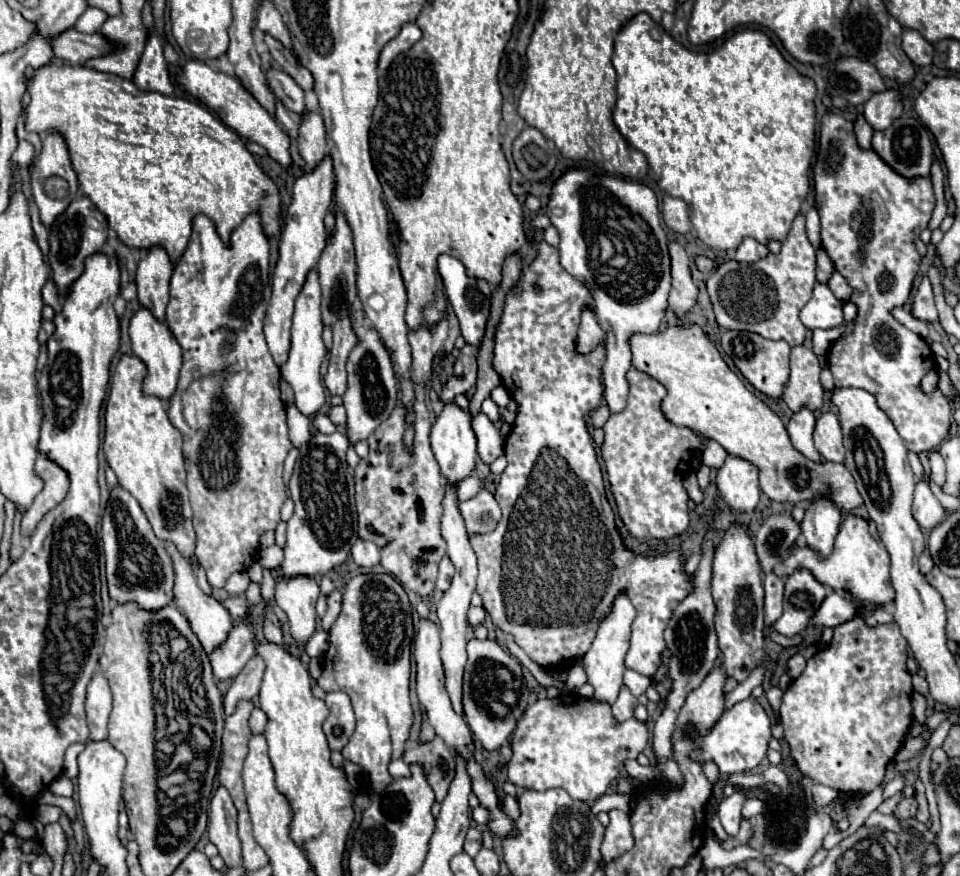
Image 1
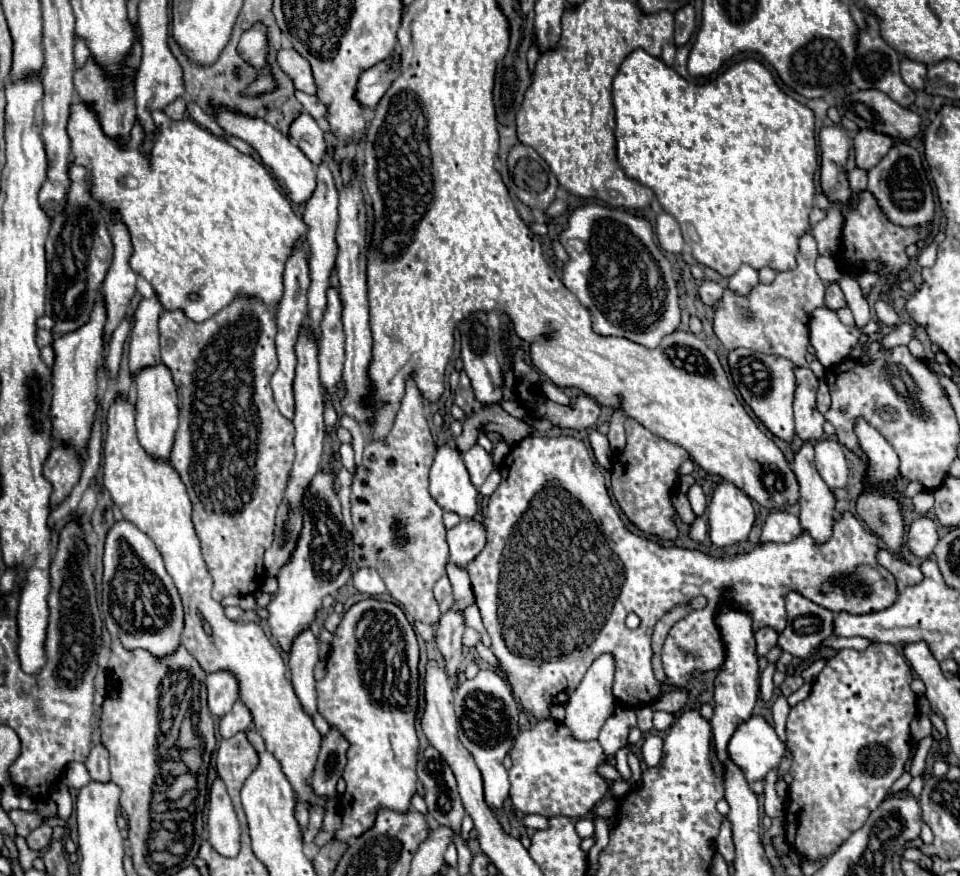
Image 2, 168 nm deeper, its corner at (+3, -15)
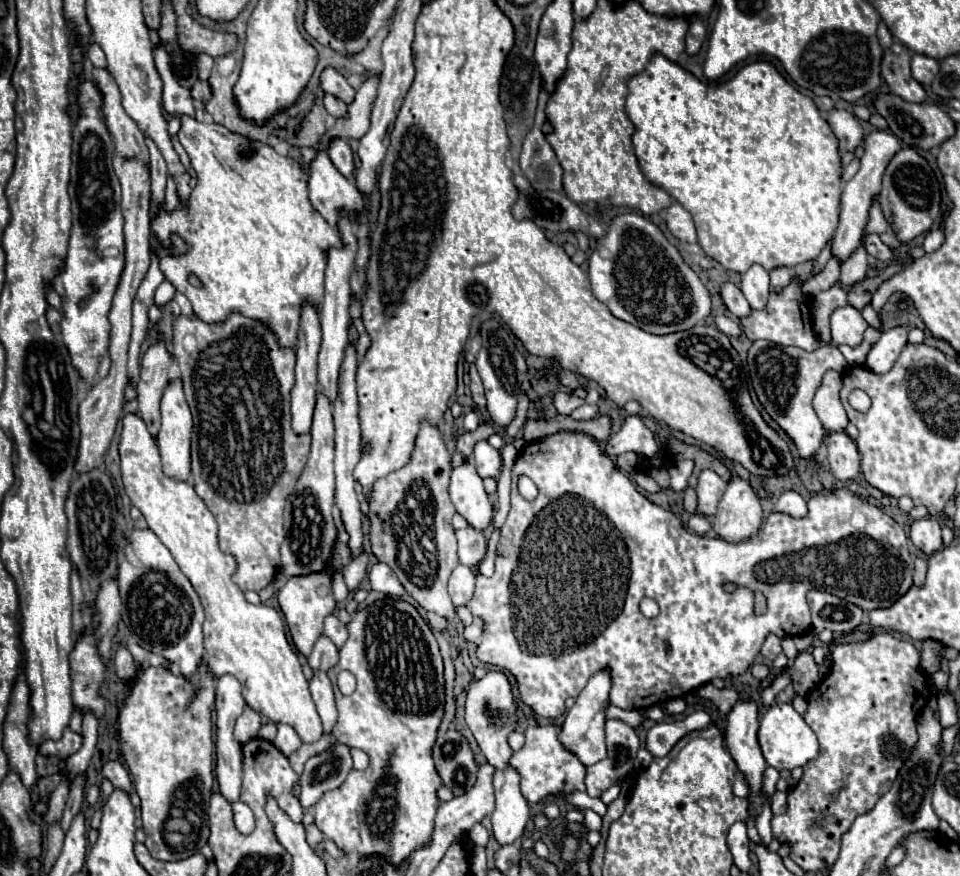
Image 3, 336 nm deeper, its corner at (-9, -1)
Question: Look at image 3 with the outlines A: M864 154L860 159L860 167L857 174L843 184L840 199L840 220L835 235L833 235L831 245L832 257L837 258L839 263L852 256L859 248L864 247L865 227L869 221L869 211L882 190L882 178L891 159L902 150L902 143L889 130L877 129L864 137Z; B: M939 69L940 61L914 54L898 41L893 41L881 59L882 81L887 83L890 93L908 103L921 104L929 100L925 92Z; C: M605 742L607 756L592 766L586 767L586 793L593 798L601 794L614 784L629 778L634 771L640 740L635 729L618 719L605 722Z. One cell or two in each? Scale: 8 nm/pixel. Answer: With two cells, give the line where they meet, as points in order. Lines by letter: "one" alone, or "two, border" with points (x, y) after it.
A: one
B: two, border (912, 53), (909, 60), (910, 74), (927, 88)
C: one

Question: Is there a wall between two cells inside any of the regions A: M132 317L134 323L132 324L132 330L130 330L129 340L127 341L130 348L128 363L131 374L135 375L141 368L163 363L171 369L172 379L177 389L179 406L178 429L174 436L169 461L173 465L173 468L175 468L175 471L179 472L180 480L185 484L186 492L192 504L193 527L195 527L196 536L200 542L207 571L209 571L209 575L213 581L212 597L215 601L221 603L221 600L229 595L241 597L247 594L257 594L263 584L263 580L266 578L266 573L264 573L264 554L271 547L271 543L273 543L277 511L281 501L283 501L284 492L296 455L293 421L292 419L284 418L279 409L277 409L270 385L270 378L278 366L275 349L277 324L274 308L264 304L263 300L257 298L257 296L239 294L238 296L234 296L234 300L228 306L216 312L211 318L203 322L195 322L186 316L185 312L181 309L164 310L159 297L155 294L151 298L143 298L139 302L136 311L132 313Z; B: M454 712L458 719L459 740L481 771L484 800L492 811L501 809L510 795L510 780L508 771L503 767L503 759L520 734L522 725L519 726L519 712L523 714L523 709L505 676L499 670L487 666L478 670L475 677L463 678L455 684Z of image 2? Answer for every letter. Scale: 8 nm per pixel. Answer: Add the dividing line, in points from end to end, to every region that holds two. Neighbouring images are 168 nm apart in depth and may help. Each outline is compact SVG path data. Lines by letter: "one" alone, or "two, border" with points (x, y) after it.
A: two, border (164, 310), (158, 317), (157, 325), (161, 362)
B: one

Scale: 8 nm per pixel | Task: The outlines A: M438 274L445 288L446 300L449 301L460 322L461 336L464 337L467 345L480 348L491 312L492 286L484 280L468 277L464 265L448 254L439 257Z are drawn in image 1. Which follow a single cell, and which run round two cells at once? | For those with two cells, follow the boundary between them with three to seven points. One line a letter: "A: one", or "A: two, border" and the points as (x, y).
A: one

